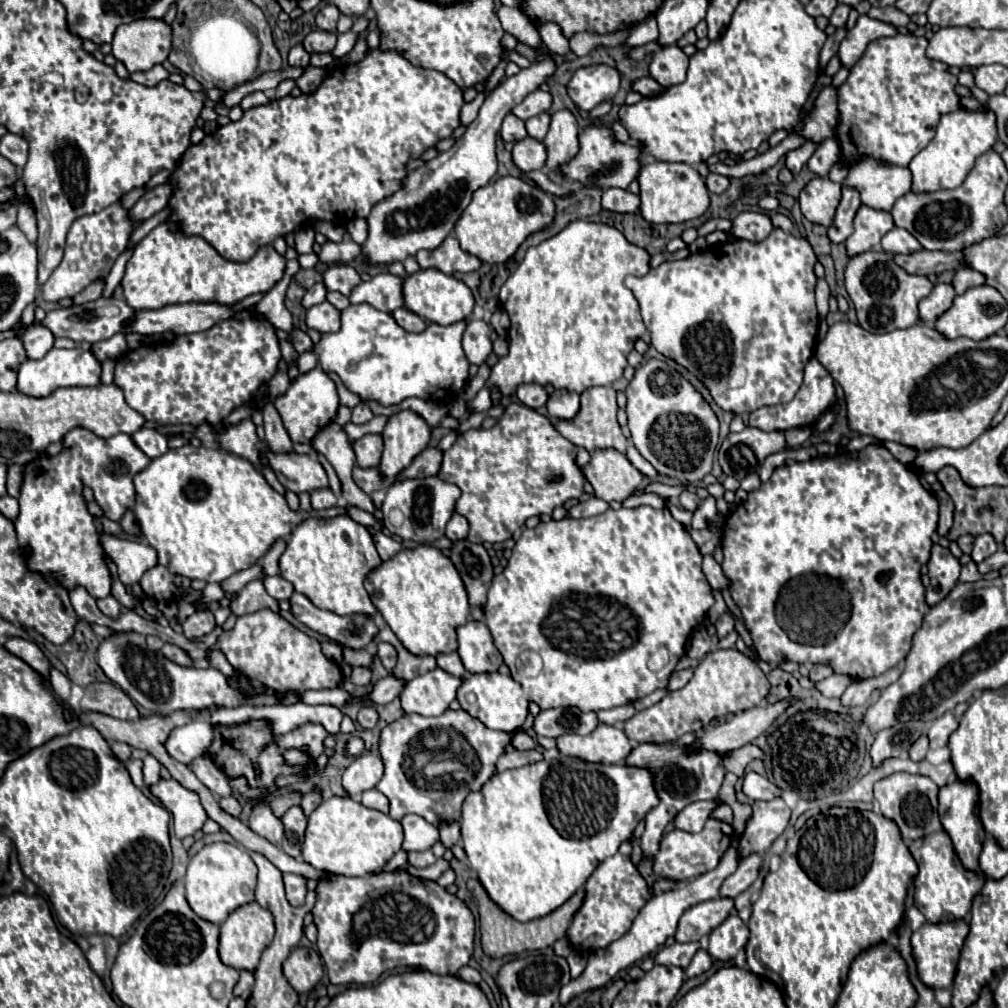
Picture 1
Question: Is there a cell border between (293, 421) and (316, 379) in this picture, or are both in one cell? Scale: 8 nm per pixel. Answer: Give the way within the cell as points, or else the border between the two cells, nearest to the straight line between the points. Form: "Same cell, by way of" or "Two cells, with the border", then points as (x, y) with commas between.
Same cell, by way of (318, 411)

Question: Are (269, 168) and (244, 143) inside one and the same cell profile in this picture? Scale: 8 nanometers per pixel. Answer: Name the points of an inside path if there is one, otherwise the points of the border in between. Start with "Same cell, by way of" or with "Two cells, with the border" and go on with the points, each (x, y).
Same cell, by way of (251, 154)

